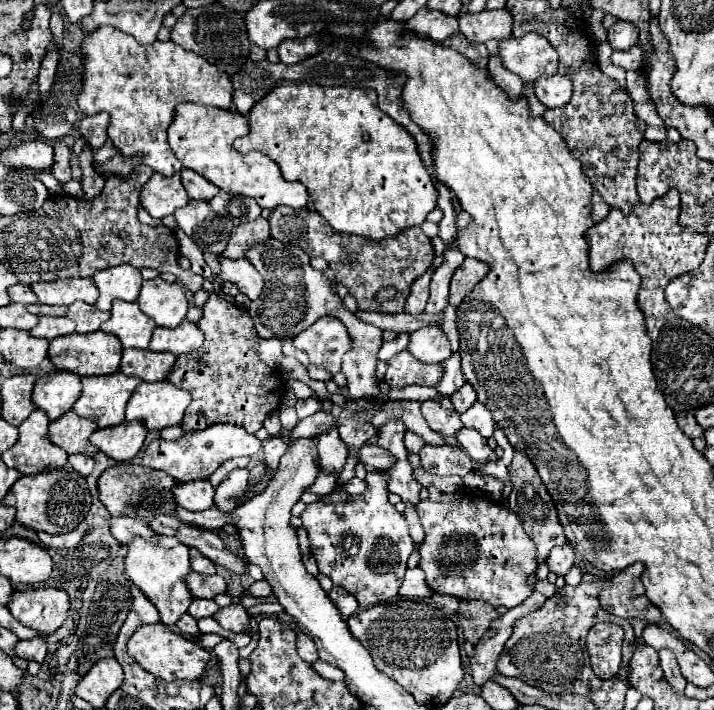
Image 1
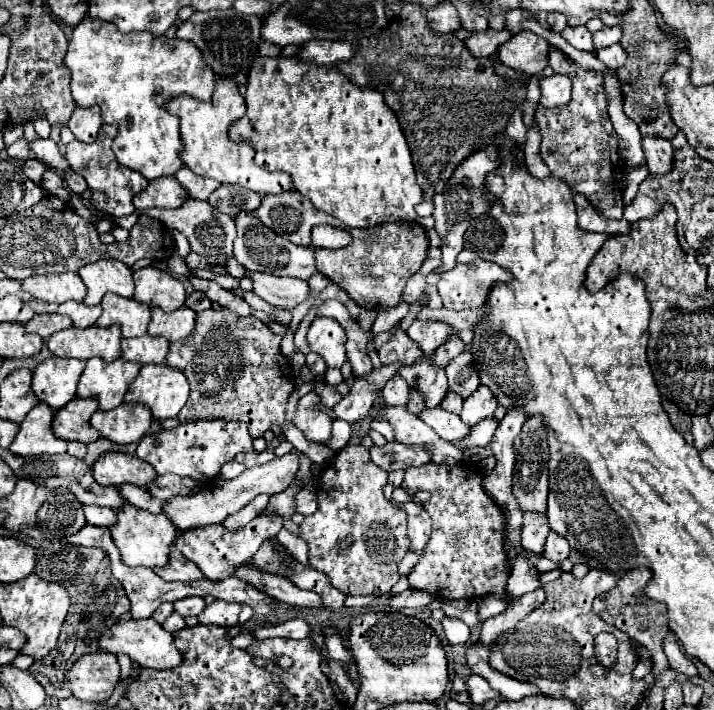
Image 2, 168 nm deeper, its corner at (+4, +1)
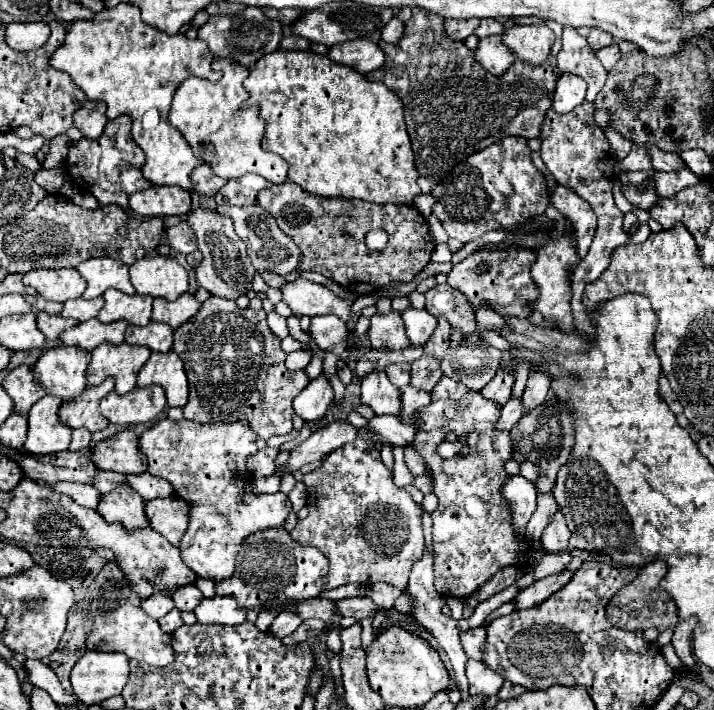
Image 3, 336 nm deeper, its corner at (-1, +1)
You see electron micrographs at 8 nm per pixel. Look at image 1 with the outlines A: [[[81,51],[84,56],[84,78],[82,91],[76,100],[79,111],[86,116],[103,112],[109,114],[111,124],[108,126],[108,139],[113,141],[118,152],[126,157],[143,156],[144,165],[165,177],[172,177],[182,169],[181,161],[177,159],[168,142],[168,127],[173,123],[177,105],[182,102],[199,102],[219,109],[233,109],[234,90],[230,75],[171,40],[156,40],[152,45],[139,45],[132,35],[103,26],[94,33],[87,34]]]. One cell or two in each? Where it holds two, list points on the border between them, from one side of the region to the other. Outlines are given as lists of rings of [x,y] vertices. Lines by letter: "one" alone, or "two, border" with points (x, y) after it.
A: one

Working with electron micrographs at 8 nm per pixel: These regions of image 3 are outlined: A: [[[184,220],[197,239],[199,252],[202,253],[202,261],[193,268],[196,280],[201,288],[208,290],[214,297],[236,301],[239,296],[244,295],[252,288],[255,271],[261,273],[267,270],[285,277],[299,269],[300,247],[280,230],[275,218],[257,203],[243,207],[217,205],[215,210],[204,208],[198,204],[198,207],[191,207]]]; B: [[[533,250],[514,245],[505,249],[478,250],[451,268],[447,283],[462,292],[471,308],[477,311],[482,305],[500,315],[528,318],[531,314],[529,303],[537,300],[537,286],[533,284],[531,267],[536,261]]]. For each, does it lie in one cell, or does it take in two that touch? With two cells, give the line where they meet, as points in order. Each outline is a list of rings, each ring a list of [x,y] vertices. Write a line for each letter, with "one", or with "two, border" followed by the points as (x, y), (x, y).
A: two, border (215, 208), (232, 220), (234, 231), (245, 245), (247, 258), (255, 270)
B: one

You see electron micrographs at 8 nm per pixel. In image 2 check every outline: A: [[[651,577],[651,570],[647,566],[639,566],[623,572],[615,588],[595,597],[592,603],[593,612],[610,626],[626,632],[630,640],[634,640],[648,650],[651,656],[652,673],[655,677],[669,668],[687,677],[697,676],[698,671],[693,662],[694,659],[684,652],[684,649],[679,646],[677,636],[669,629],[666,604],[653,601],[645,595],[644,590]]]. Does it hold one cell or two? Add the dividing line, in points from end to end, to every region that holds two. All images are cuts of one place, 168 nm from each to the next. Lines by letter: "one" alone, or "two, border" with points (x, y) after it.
A: two, border (669, 630), (664, 635), (662, 648), (670, 667)

